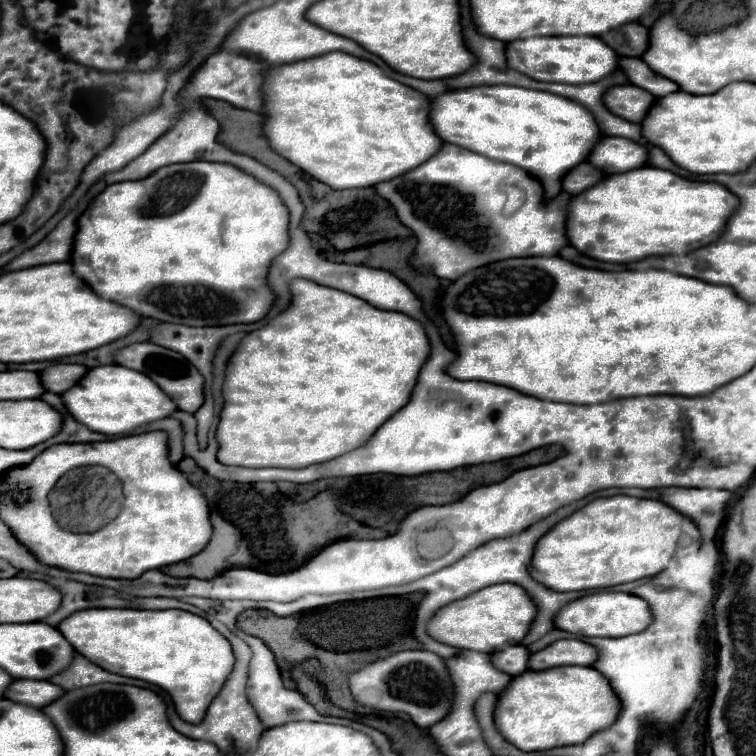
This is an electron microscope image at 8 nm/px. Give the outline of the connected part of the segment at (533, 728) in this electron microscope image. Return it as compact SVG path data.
M548 668L548 672L522 672L520 676L514 676L504 690L504 696L498 696L496 710L494 710L494 724L498 732L514 744L516 748L524 752L534 750L550 750L556 746L566 744L582 744L586 742L594 732L608 728L620 712L620 702L616 700L616 694L608 686L608 680L594 668Z

